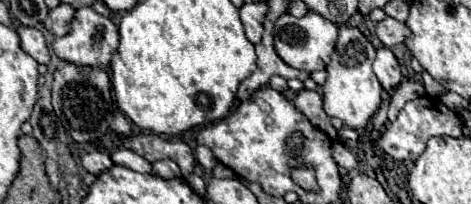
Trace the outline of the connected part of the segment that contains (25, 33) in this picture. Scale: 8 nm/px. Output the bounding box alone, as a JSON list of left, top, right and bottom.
[16,26,50,64]

